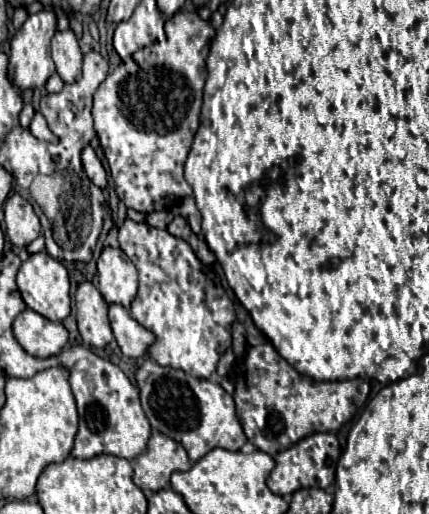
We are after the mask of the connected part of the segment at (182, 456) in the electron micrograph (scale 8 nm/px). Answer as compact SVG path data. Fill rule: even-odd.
M155 433L149 439L145 455L133 459L133 483L143 491L159 491L169 487L171 473L187 471L191 461L187 451L163 433Z

